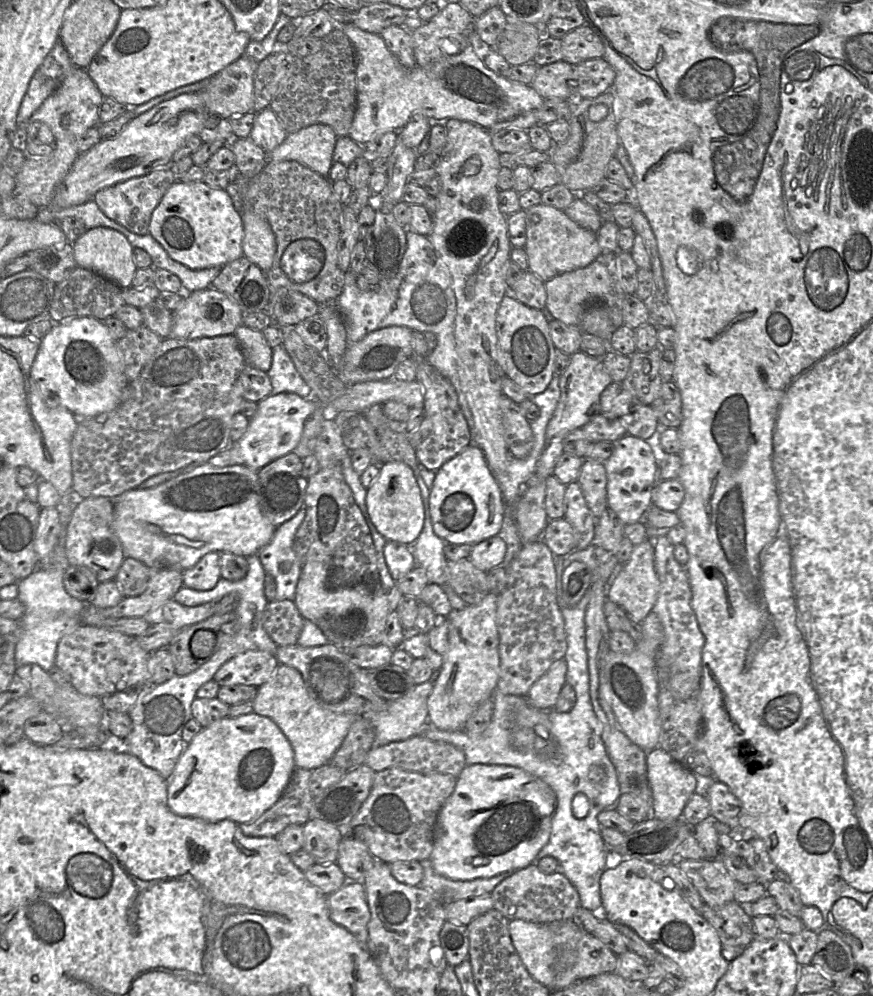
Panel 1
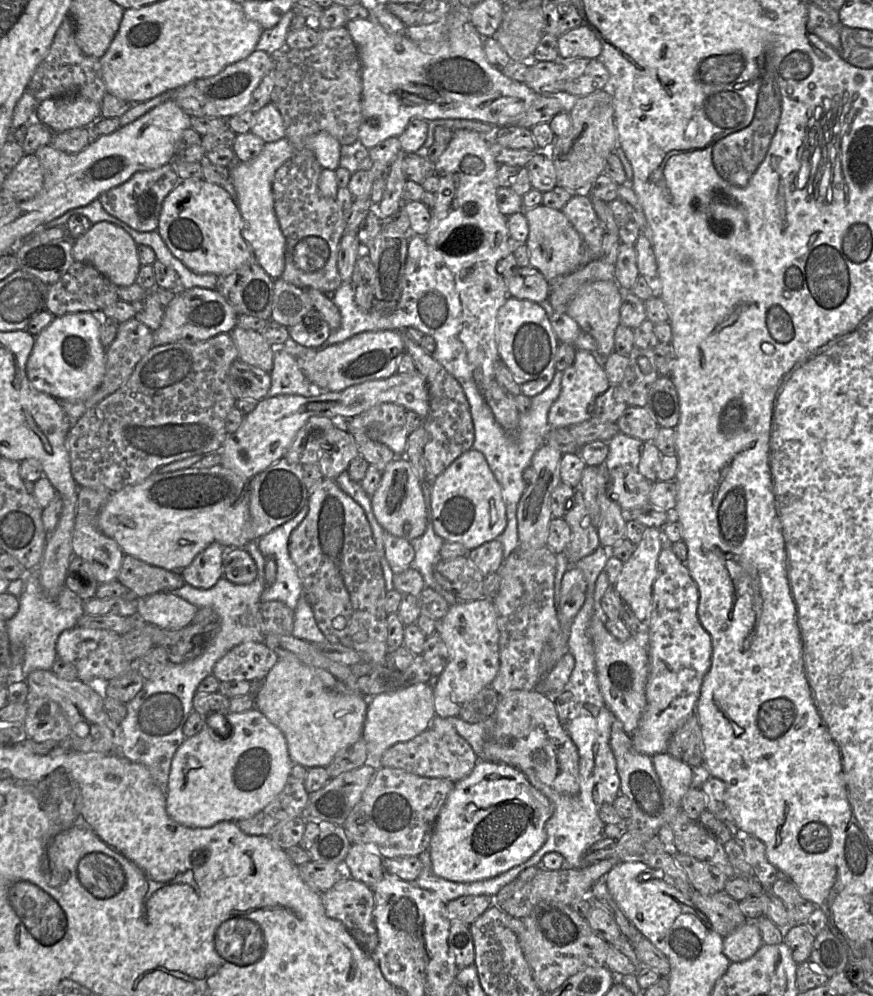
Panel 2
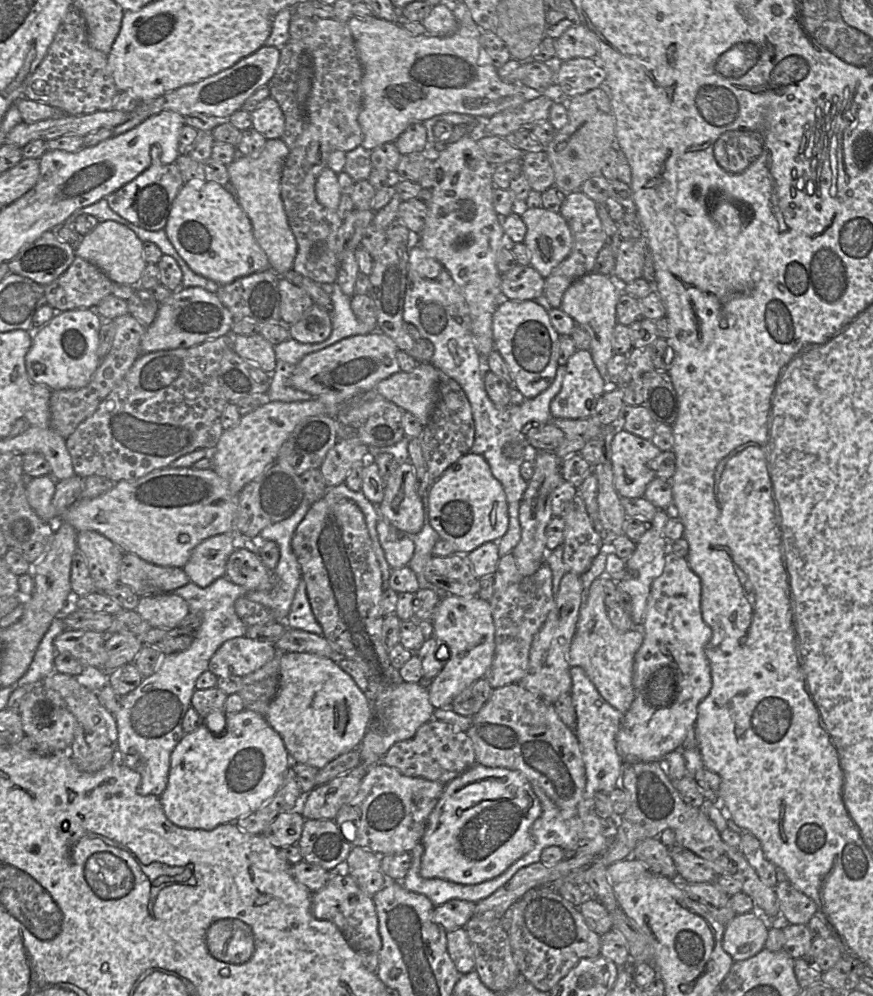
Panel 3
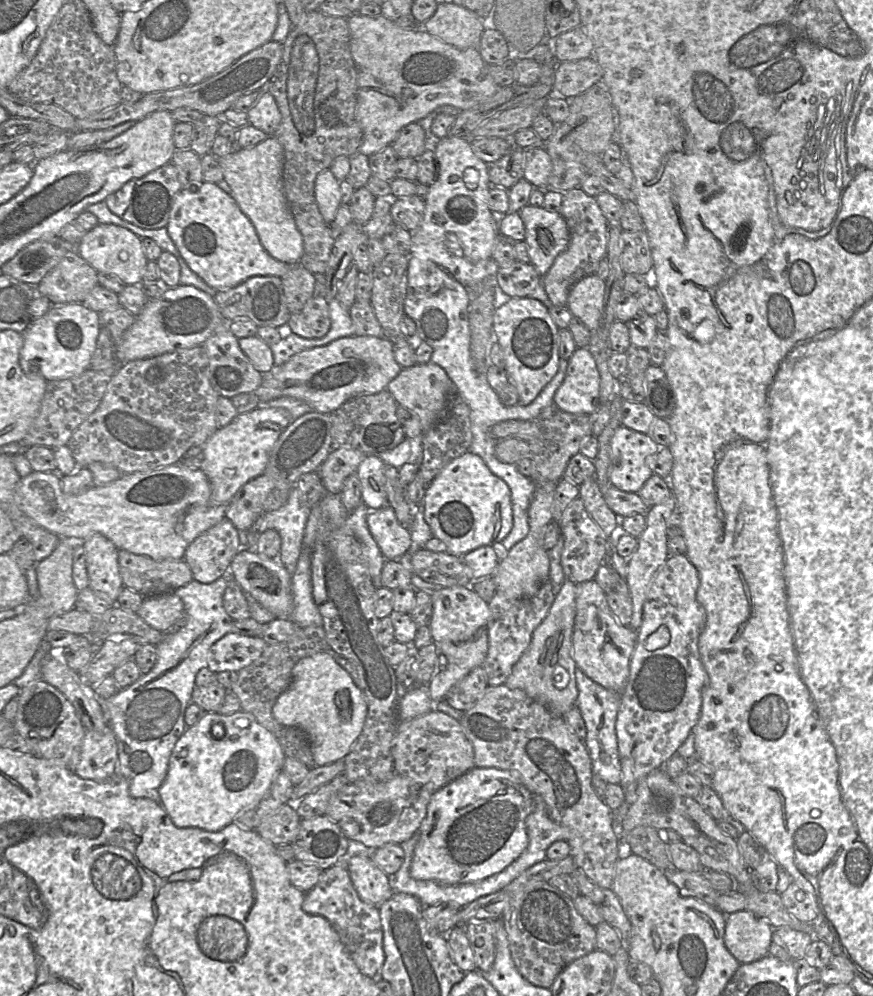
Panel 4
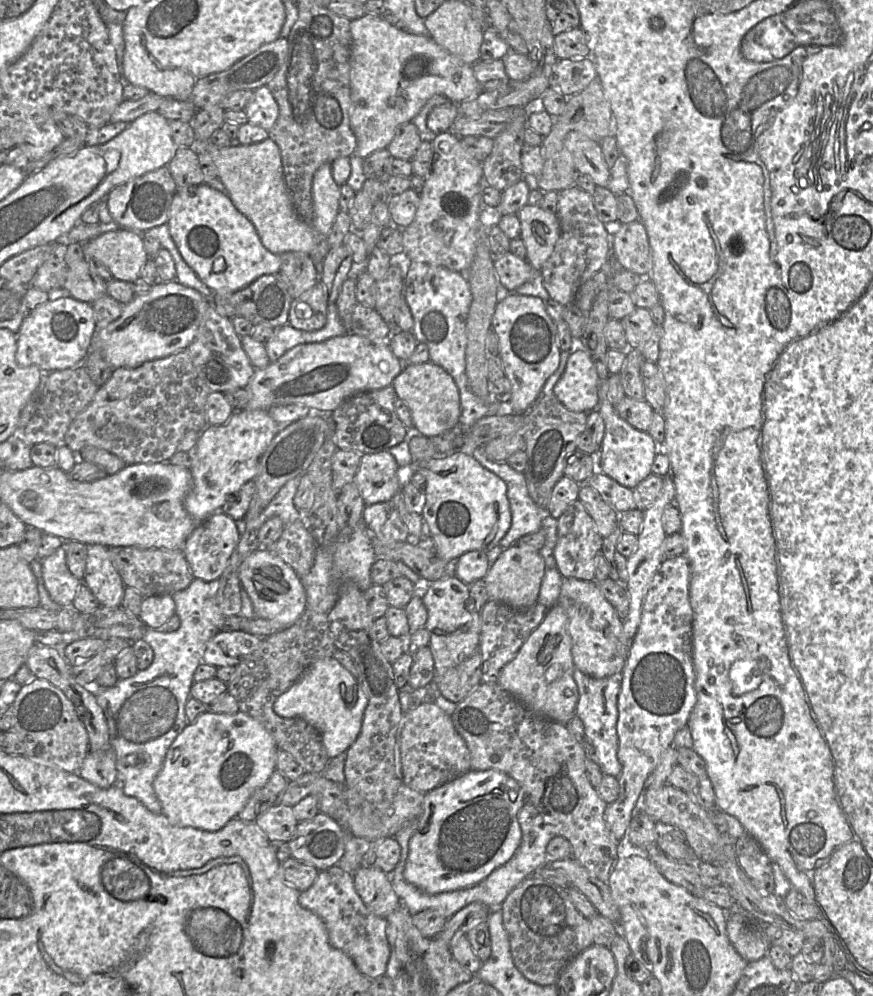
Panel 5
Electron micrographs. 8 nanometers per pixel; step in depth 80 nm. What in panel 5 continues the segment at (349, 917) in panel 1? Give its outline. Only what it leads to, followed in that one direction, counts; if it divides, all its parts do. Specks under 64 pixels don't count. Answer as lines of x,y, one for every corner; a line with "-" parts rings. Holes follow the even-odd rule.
337,865
319,871
314,883
299,894
298,901
322,920
330,944
351,958
360,973
370,980
385,975
391,954
387,922
365,906
354,887
353,875

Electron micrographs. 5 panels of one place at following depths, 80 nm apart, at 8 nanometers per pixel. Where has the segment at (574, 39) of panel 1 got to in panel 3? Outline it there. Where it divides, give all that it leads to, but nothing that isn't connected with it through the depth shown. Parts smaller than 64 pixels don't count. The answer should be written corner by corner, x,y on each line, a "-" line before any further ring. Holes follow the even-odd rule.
584,25
567,29
555,40
556,62
572,58
595,58
598,55
598,41

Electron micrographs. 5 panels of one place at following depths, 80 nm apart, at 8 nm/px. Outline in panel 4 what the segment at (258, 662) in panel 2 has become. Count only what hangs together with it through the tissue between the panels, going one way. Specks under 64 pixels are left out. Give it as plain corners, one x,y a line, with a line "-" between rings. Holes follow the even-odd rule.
228,633
210,647
207,667
215,673
238,672
255,661
267,645
261,637

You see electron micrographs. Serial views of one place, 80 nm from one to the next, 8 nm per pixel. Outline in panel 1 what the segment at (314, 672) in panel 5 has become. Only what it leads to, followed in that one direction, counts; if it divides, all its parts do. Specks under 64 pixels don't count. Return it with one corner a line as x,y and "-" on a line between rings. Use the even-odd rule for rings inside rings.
279,664
270,679
257,688
252,700
253,712
270,718
289,741
295,767
313,770
330,762
356,718
352,714
333,713
320,707
308,694
300,672

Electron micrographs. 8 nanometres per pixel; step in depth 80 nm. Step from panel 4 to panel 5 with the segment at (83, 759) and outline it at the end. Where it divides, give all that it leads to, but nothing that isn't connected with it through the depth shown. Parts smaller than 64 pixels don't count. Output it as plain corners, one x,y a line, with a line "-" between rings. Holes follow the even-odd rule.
112,746
89,751
77,773
86,781
101,788
118,784
116,754

